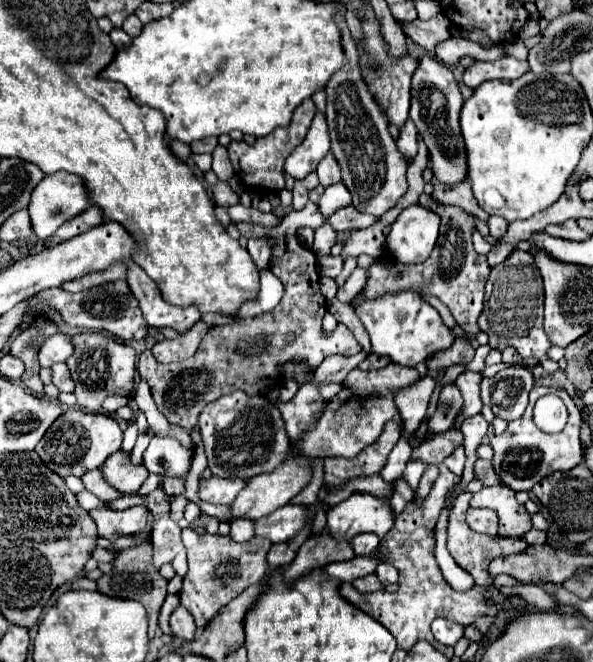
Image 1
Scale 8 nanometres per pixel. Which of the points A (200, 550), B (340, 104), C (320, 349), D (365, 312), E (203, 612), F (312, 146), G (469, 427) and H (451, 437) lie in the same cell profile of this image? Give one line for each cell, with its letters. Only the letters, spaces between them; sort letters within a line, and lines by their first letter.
A E
B
C
D
F
G
H

